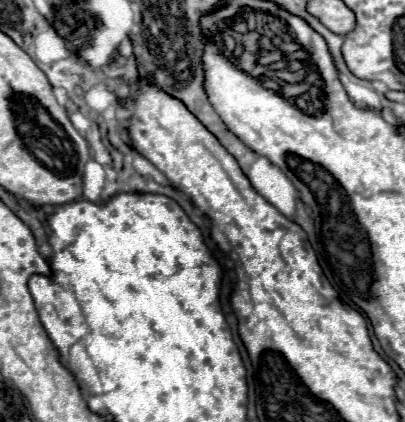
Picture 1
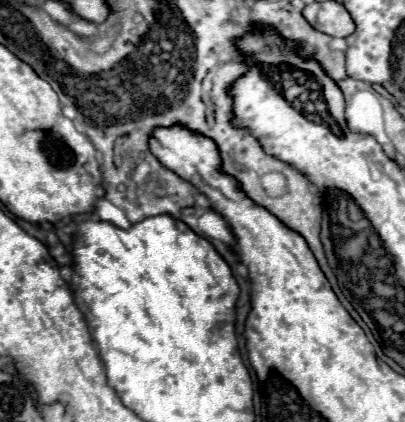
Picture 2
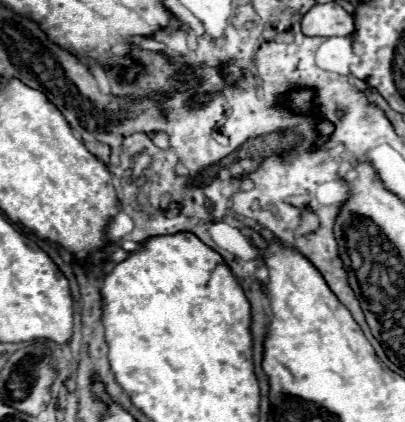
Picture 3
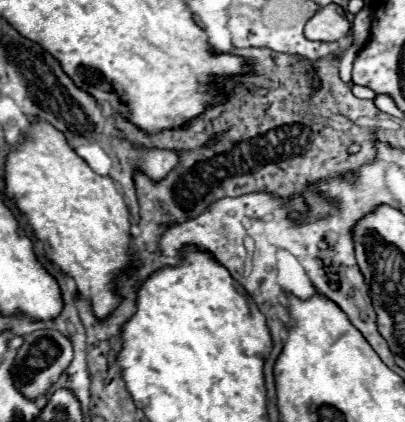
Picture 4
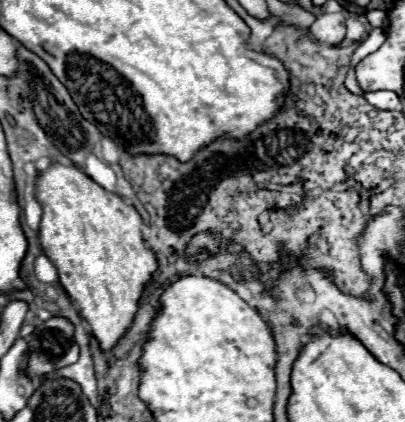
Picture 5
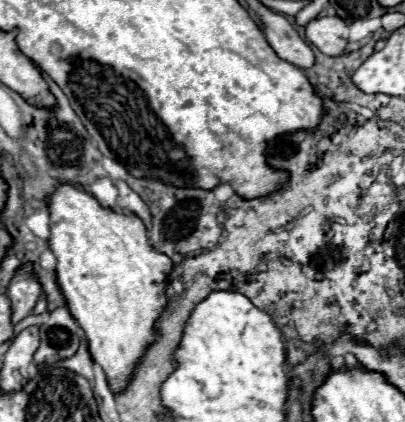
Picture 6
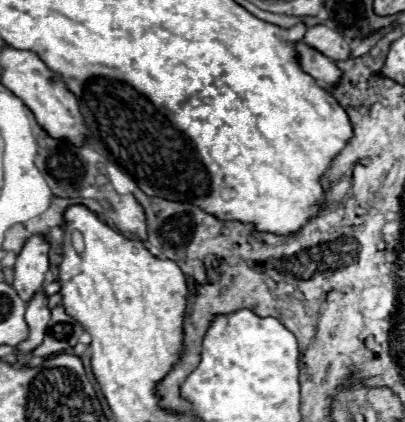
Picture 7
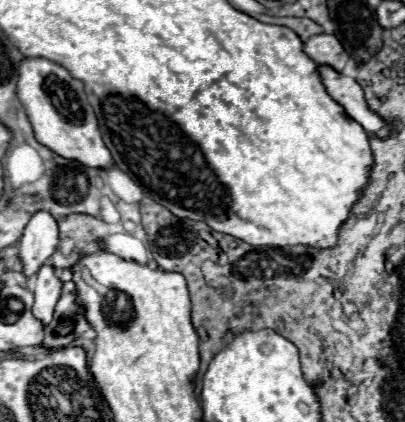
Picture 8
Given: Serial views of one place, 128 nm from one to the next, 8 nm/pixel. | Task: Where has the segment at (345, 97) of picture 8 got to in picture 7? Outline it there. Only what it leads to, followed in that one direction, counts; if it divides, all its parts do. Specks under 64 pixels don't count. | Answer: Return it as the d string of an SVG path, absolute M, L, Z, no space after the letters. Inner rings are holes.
M302 40L296 42L294 48L296 48L300 68L306 74L310 74L312 78L316 78L320 84L332 84L332 80L336 80L336 76L340 76L340 72L336 72L336 64L332 60L328 60L316 48L304 44Z

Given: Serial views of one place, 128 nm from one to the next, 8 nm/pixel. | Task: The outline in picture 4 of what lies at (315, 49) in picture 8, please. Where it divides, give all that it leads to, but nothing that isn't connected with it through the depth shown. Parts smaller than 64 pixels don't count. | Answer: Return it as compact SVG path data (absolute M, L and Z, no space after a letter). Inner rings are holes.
M328 4L320 8L304 26L304 36L308 40L332 42L350 32L350 22L338 4Z

